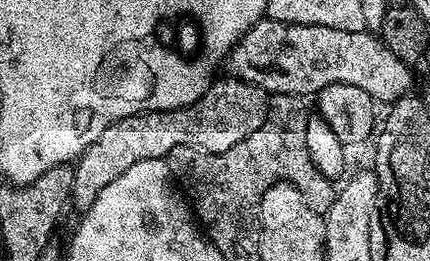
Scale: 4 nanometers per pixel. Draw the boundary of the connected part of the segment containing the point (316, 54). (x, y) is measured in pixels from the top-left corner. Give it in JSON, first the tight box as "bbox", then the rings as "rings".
{"bbox":[225,17,412,105],"rings":[[[264,17],[243,35],[225,63],[234,78],[252,83],[271,95],[296,95],[303,99],[307,95],[316,96],[329,85],[345,84],[365,91],[377,103],[390,105],[404,98],[411,87],[412,68],[399,60],[397,54],[387,48],[376,34],[365,29],[349,31],[328,26],[297,26]]]}

